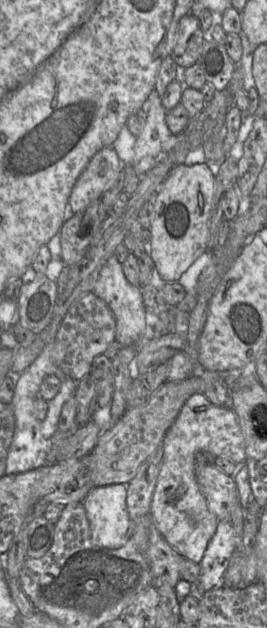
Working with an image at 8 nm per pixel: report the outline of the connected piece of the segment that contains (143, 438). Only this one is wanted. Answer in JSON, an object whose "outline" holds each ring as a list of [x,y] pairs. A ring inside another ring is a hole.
{"outline":[[[119,356],[112,359],[114,394],[111,403],[113,426],[102,432],[94,449],[87,455],[94,487],[128,483],[135,477],[140,465],[162,443],[166,432],[173,424],[186,401],[195,393],[204,393],[205,380],[200,375],[176,382],[167,381],[157,389],[143,405],[128,409],[126,395],[133,381],[130,370]]]}

